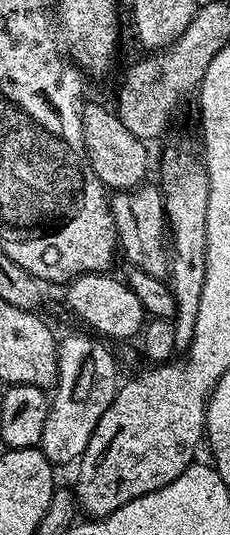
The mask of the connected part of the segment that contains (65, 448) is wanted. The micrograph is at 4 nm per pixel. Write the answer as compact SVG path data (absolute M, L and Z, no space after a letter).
M69 335L60 340L57 348L57 386L51 395L47 425L43 425L39 444L42 453L54 465L73 465L80 460L87 449L87 441L91 441L91 433L95 433L95 425L99 425L99 417L107 413L117 395L117 363L104 347L106 344L100 338L89 335Z

